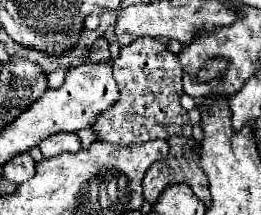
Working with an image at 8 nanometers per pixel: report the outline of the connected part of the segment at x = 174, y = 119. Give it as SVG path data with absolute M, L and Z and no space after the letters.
M141 38L123 46L119 58L113 60L113 78L119 86L119 100L115 106L101 112L97 122L89 126L99 142L129 146L157 138L167 140L169 136L193 136L187 110L179 102L183 96L181 62L165 44L153 38Z

